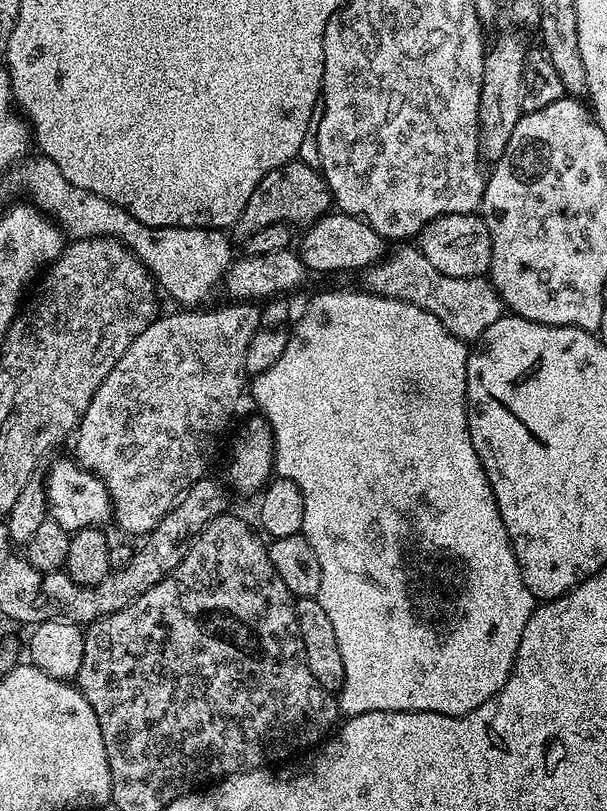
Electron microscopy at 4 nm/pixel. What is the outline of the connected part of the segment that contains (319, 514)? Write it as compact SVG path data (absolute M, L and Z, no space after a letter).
M396 246L387 254L380 257L375 264L365 268L362 273L364 279L364 288L368 292L373 292L376 296L371 296L368 292L320 292L304 308L304 313L295 321L296 329L291 329L286 350L282 350L282 358L270 366L262 374L258 374L251 381L252 396L256 399L259 415L265 417L273 432L273 454L275 456L275 475L281 480L289 480L302 490L304 499L304 517L302 518L302 535L314 546L314 554L318 554L318 563L322 566L322 586L320 587L319 601L322 610L326 610L326 615L330 618L330 623L334 626L334 638L338 638L338 650L342 650L342 670L344 671L344 685L341 686L338 693L338 708L345 717L366 714L367 712L437 712L447 716L465 716L470 710L482 706L508 680L508 675L512 673L512 667L518 654L518 646L522 642L522 630L526 630L526 622L530 622L530 614L536 609L537 599L526 586L526 582L520 573L520 567L516 561L516 555L512 549L512 543L508 537L506 526L502 522L502 514L498 510L498 502L494 498L494 490L486 478L486 470L474 450L474 442L470 442L470 430L468 429L468 406L466 404L466 366L468 365L469 345L463 344L460 340L475 342L482 333L494 322L498 322L500 316L505 315L506 309L504 303L500 301L500 295L496 293L491 279L484 276L476 277L450 277L442 274L437 267L433 266L429 259L416 246Z

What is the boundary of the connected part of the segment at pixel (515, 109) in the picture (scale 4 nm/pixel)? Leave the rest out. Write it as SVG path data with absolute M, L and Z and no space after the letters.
M500 36L491 41L484 57L482 74L482 94L478 98L478 122L480 123L480 159L494 162L502 158L514 126L518 126L524 115L523 96L525 94L524 60L526 44L516 36Z

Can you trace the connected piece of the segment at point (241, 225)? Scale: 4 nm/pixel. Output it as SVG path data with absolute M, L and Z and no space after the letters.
M297 158L270 170L270 174L266 174L266 178L262 178L262 182L254 186L254 194L250 194L250 202L246 202L246 210L238 214L230 232L233 237L237 236L237 241L242 242L250 238L250 234L258 234L262 226L271 224L307 226L322 218L333 204L332 191L329 190L323 175Z

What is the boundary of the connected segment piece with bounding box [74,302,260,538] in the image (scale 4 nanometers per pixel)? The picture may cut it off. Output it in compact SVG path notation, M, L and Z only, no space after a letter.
M232 302L229 305L229 308L212 308L209 312L172 312L169 316L162 317L163 315L161 315L159 318L153 319L152 323L146 326L146 330L142 330L142 334L138 334L138 338L134 338L134 342L126 350L126 354L122 354L122 358L118 358L114 370L110 370L110 374L106 374L102 386L98 386L98 390L86 410L86 414L80 419L80 427L74 433L75 459L80 467L86 469L87 472L94 473L103 482L112 498L115 515L117 517L120 515L124 520L132 520L132 532L134 535L140 536L139 538L147 537L148 533L158 526L158 522L162 522L164 515L175 506L177 500L197 482L205 479L204 464L211 462L212 455L216 452L216 443L219 442L224 427L231 422L232 411L235 410L236 403L240 400L240 387L244 384L246 372L244 363L250 342L260 328L260 310L252 302Z

